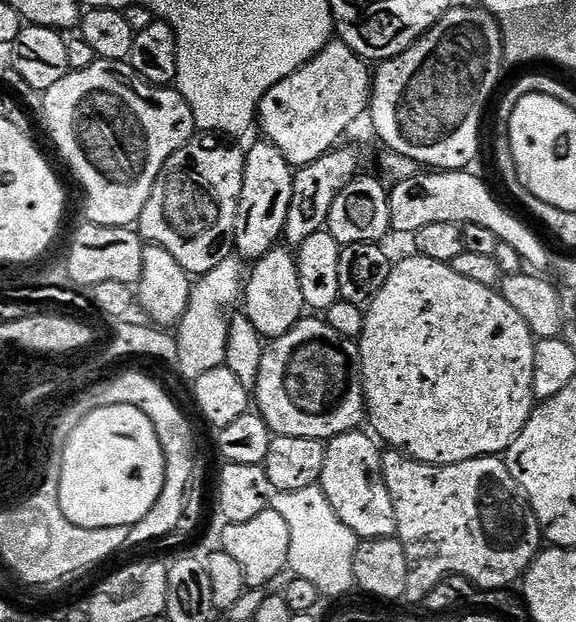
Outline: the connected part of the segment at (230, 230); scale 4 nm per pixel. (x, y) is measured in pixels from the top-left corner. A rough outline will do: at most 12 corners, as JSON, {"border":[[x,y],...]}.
{"border":[[215,136],[173,152],[137,233],[192,276],[234,235],[245,154]]}

